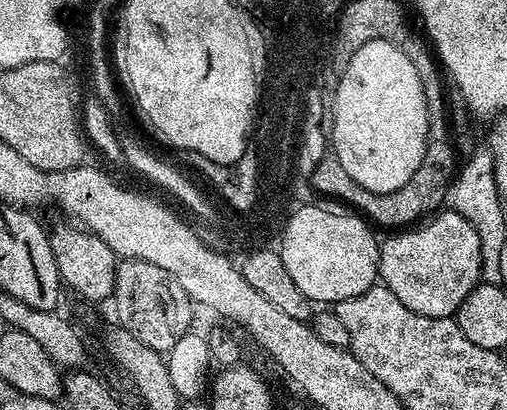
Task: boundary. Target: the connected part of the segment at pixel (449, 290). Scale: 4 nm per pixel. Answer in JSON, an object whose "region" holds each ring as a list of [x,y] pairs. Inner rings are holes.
{"region":[[[453,211],[442,212],[435,212],[429,220],[417,227],[410,227],[405,231],[398,231],[387,236],[390,238],[387,241],[383,240],[378,250],[378,271],[381,284],[392,290],[396,299],[404,303],[404,307],[429,317],[454,317],[460,303],[472,292],[475,285],[479,284],[482,276],[480,235],[476,235],[476,227],[472,227],[472,223],[464,219],[464,215]]]}

